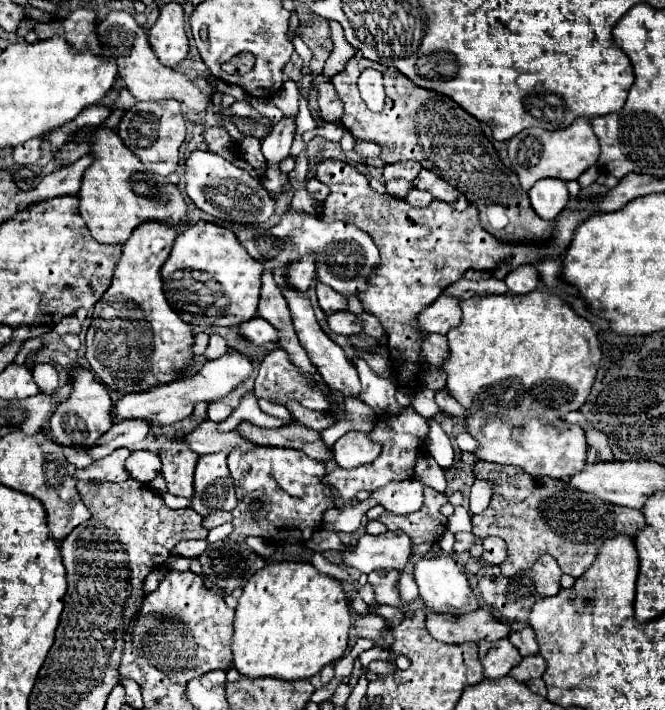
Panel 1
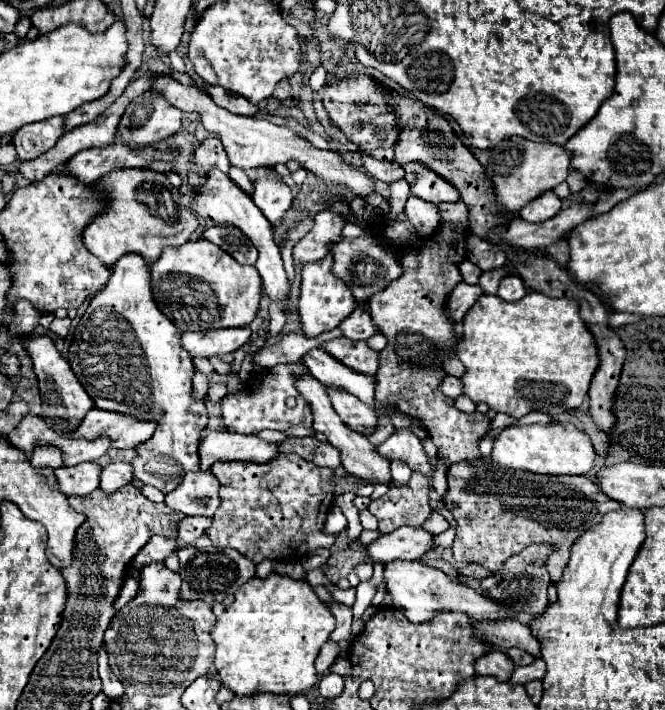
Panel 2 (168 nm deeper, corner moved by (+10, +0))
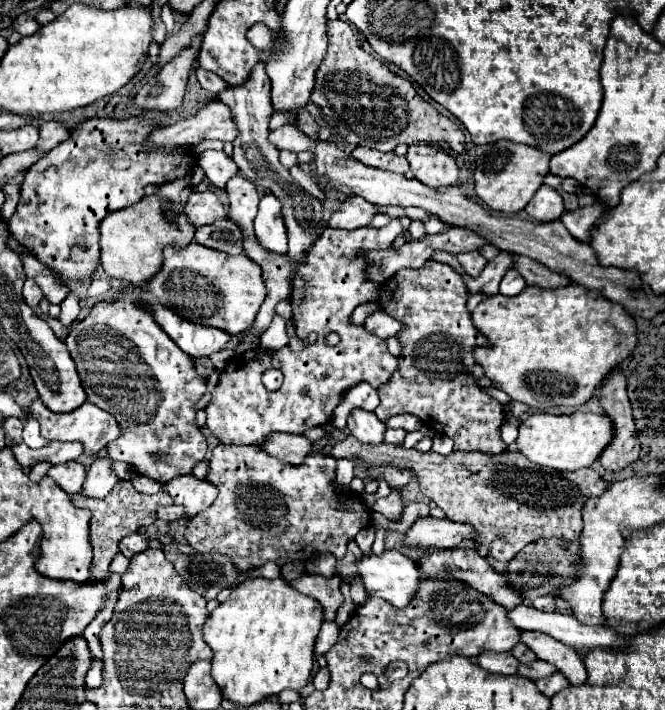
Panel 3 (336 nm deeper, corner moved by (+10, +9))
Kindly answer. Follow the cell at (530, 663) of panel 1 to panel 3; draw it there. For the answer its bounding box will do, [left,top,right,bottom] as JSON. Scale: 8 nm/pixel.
[518,659,556,681]

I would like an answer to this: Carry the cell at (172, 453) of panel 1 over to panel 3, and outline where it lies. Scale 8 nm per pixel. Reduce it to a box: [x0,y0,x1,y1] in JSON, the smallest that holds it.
[64,297,206,483]

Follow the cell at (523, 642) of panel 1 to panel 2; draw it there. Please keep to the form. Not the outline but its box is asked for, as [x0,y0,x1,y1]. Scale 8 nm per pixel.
[508,648,534,664]

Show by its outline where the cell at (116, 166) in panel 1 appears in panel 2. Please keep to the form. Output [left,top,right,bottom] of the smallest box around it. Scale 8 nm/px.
[82,168,198,266]

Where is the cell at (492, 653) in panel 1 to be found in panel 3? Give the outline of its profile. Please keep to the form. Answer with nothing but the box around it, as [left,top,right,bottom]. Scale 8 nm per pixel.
[478,651,518,675]

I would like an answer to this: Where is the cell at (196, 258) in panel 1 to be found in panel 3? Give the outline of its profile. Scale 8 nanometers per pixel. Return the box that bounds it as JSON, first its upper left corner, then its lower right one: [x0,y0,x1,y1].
[146,243,266,335]

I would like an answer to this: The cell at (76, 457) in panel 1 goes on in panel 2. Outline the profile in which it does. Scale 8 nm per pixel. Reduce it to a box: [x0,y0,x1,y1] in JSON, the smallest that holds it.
[30,444,64,469]

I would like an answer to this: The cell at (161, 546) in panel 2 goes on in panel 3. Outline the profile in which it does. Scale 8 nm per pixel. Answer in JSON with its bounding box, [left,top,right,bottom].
[120,533,148,559]

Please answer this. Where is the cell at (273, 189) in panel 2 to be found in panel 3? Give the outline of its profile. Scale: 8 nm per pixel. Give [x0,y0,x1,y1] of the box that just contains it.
[254,195,288,255]

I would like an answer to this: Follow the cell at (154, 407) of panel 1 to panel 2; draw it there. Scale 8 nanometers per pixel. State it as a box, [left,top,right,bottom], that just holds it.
[76,408,156,448]

